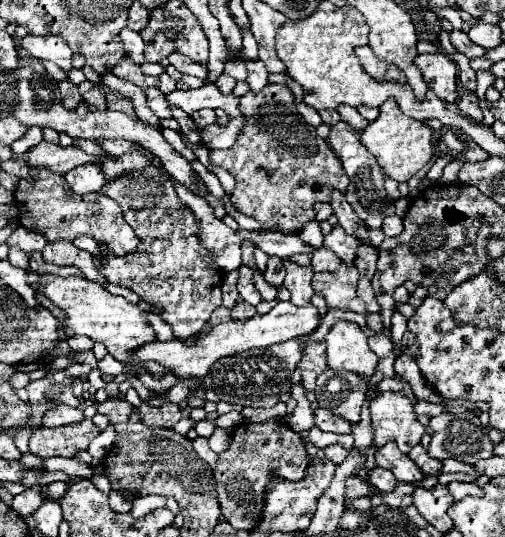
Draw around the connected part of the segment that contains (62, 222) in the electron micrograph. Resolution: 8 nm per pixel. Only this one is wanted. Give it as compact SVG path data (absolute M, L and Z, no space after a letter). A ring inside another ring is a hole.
M30 168L30 178L20 180L16 192L16 206L18 206L18 224L30 232L38 232L46 238L46 242L68 240L74 242L78 236L94 236L100 246L106 246L114 256L126 256L128 252L136 250L140 238L124 224L120 216L120 206L104 196L102 192L90 194L76 194L68 188L68 182L62 174L50 172L48 168Z

